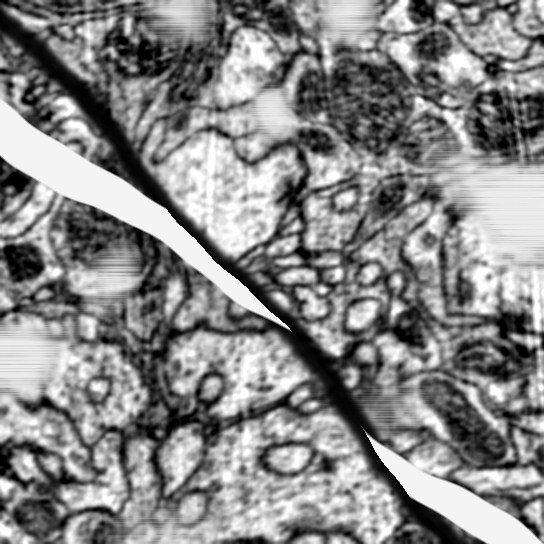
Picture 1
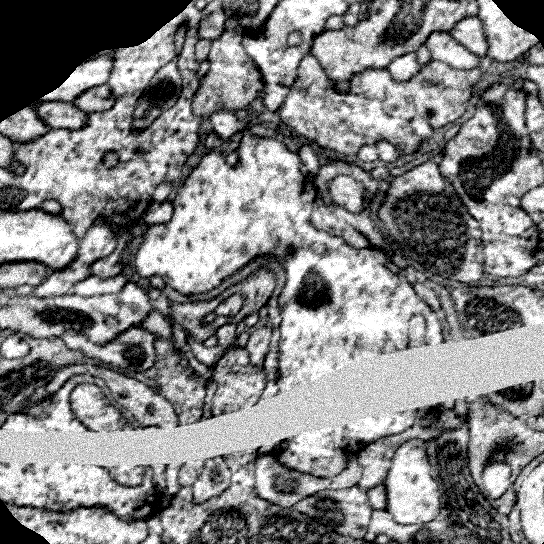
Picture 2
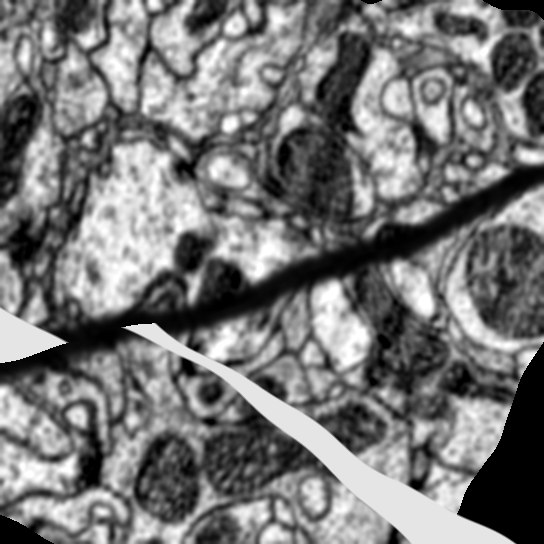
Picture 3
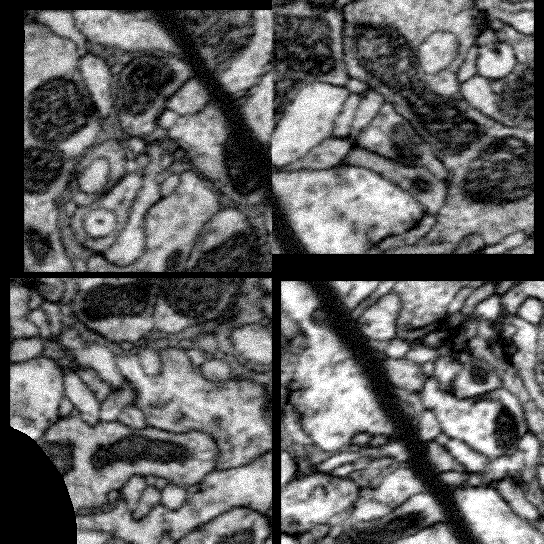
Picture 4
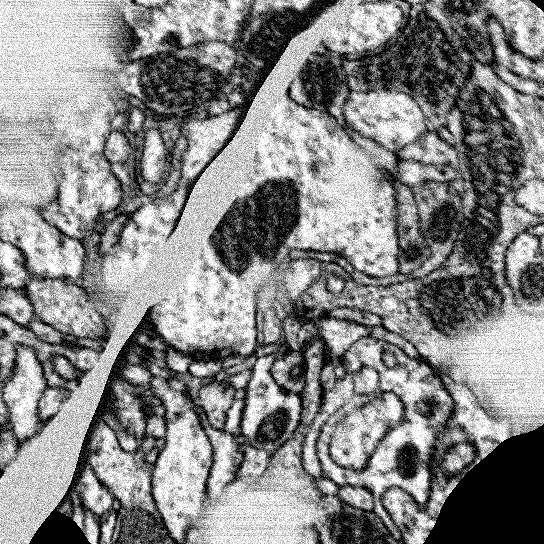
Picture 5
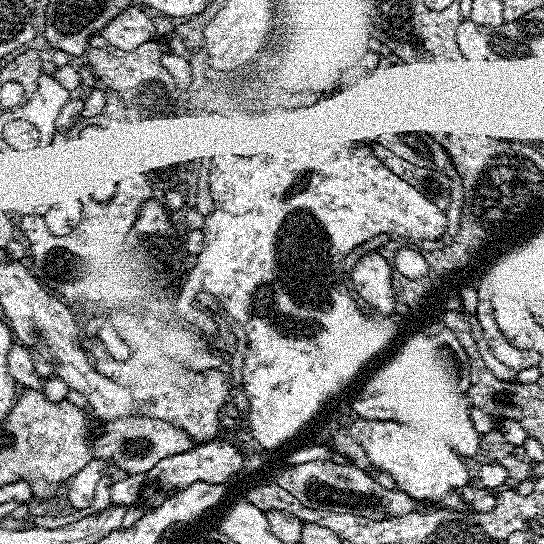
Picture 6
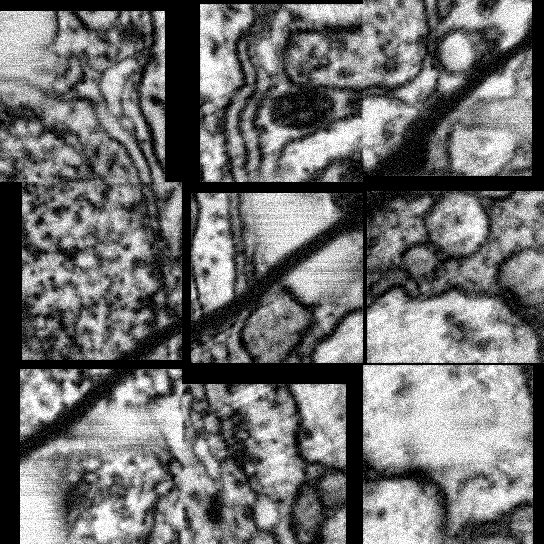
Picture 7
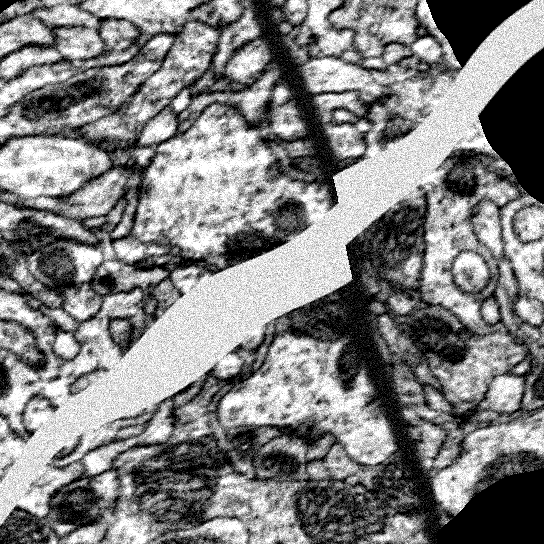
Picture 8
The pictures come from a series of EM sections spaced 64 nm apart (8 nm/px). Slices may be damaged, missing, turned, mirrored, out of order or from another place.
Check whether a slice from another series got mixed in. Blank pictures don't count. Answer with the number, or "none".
7

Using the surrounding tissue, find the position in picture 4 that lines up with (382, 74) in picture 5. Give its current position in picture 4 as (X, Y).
(278, 93)

